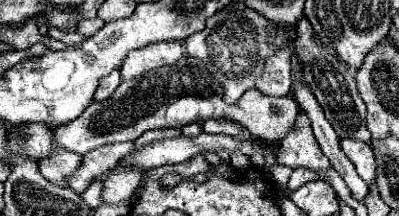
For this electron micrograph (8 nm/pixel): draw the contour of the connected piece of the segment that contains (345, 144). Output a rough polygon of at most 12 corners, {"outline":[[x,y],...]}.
{"outline":[[342,138],[340,148],[360,178],[372,184],[376,160],[368,144]]}

